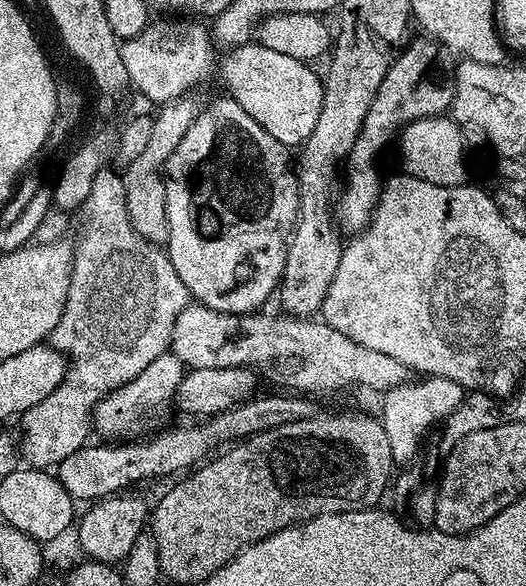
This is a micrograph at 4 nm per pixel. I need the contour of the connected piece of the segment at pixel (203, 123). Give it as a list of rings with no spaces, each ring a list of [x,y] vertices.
[[[229,97],[218,99],[215,103],[203,106],[195,115],[193,121],[188,125],[188,131],[184,137],[180,137],[180,145],[172,152],[172,157],[168,157],[164,168],[164,178],[166,181],[166,241],[164,250],[170,256],[172,265],[184,281],[184,285],[190,291],[191,300],[202,303],[208,309],[228,313],[229,315],[248,315],[257,312],[266,303],[266,298],[272,296],[279,290],[279,283],[282,279],[285,267],[285,255],[289,248],[291,235],[297,225],[298,213],[298,177],[295,168],[290,165],[291,152],[272,133],[268,133],[244,109],[240,104]]]

